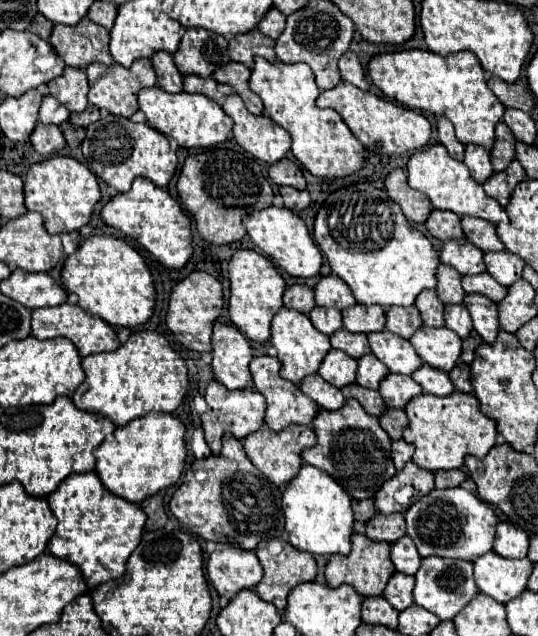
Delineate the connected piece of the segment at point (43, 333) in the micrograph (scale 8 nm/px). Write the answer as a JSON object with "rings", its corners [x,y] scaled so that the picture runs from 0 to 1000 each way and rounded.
{"rings":[[[117,476],[110,483],[65,486],[58,492],[58,527],[69,530],[69,533],[121,530],[121,533],[139,539],[151,561],[162,561],[162,558],[173,558],[173,555],[184,555],[184,552],[210,552],[214,546],[225,542],[203,508],[195,508],[188,498],[162,495],[147,480],[128,480],[128,476]]]}

